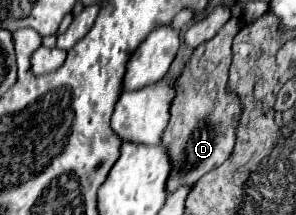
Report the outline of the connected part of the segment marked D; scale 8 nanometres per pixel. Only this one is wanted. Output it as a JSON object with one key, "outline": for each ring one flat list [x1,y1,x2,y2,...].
{"outline":[[241,18,229,20,219,34,195,48,183,74,175,84,175,98,171,102,171,120,163,132,163,146,171,160,171,172,167,178,167,194,173,194,181,186,193,186,201,176,221,166,235,146,233,120,241,112,241,106,233,94,227,94,227,72,231,64,231,42,243,26]]}

